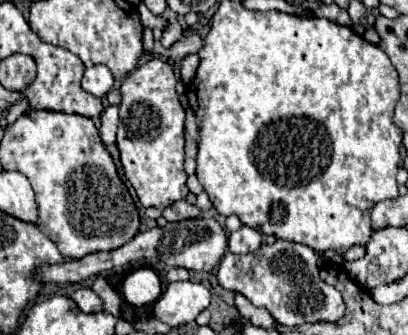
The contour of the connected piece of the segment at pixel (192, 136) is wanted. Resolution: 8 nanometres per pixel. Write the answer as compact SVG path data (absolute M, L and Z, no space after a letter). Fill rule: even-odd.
M188 108L185 119L185 160L184 169L188 174L196 170L196 144L198 144L198 126L192 108Z

